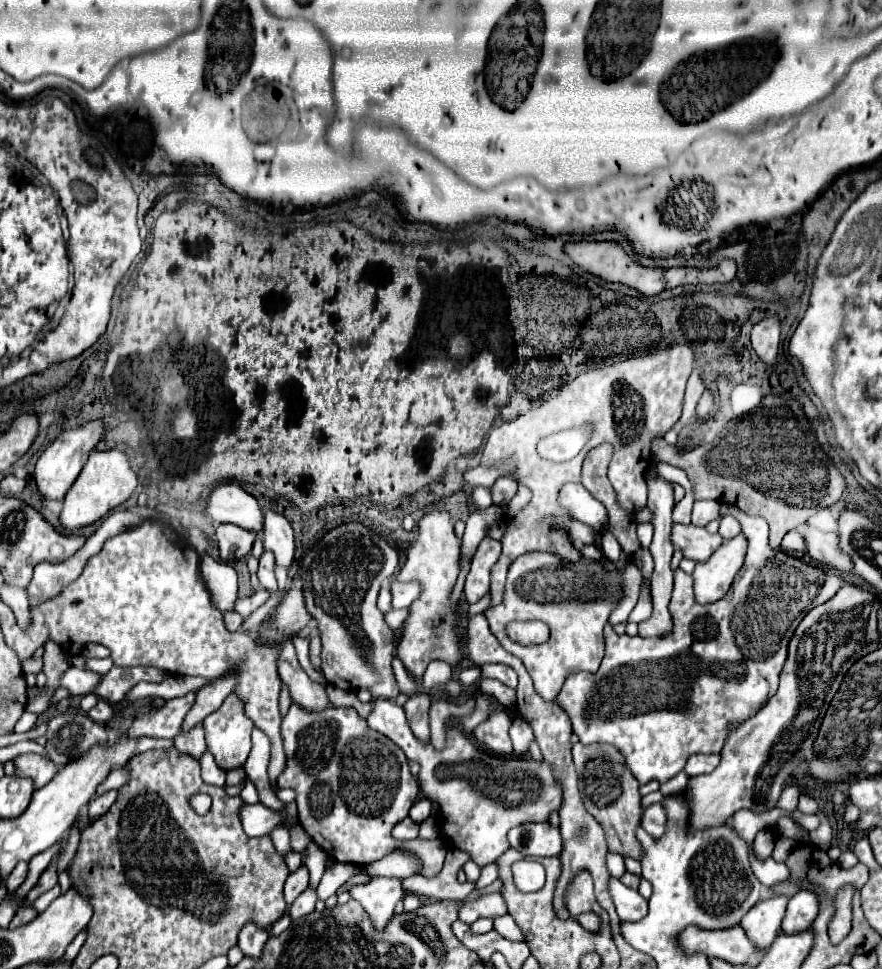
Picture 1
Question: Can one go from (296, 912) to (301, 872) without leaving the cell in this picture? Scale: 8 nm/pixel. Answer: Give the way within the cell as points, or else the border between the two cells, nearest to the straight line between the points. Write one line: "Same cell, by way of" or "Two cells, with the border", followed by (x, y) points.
Two cells, with the border (289, 906), (293, 904), (293, 902), (297, 899), (297, 896), (300, 896), (301, 892), (304, 892), (308, 887)

